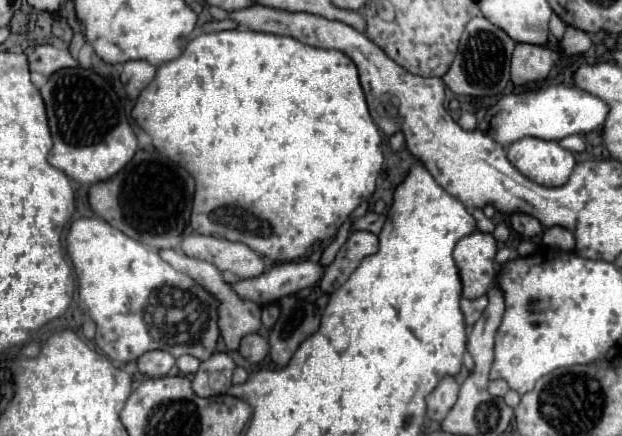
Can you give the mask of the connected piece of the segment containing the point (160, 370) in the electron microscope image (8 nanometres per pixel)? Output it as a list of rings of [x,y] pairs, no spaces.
[[[153,350],[153,352],[145,352],[139,360],[137,360],[137,368],[141,374],[145,376],[165,376],[175,364],[175,358],[163,350]]]

